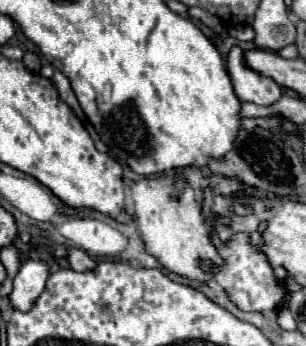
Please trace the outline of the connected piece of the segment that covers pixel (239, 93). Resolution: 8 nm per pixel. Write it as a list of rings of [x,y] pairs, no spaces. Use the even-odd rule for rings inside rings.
[[[233,46],[229,52],[227,70],[231,76],[235,96],[243,102],[271,106],[283,94],[281,88],[275,82],[271,82],[271,78],[263,78],[255,74],[255,70],[247,70],[247,66],[243,66],[243,50],[239,46]]]

